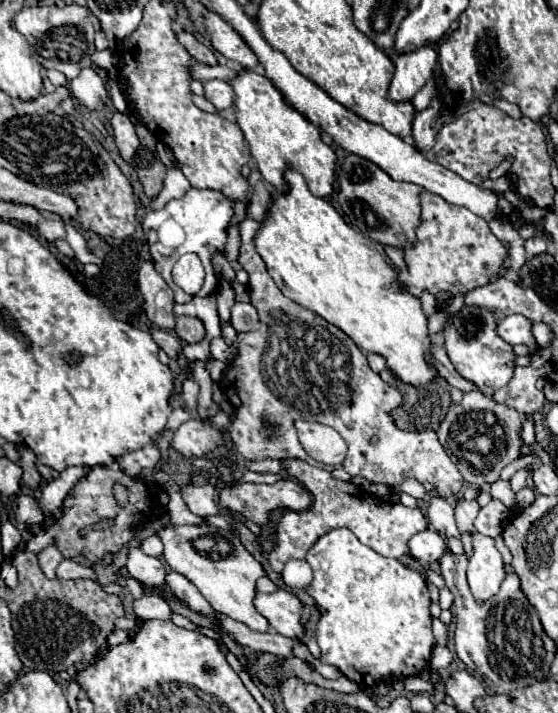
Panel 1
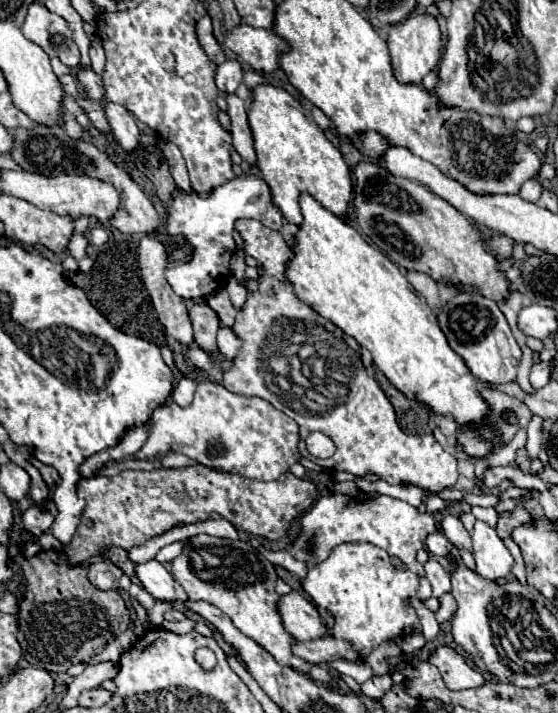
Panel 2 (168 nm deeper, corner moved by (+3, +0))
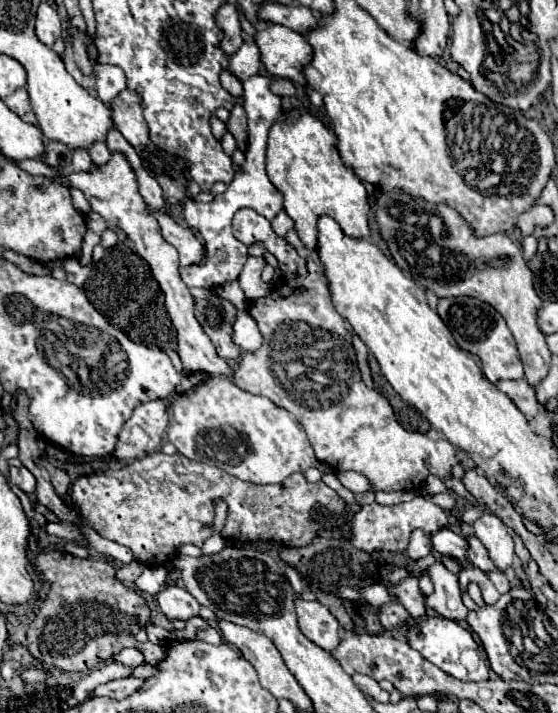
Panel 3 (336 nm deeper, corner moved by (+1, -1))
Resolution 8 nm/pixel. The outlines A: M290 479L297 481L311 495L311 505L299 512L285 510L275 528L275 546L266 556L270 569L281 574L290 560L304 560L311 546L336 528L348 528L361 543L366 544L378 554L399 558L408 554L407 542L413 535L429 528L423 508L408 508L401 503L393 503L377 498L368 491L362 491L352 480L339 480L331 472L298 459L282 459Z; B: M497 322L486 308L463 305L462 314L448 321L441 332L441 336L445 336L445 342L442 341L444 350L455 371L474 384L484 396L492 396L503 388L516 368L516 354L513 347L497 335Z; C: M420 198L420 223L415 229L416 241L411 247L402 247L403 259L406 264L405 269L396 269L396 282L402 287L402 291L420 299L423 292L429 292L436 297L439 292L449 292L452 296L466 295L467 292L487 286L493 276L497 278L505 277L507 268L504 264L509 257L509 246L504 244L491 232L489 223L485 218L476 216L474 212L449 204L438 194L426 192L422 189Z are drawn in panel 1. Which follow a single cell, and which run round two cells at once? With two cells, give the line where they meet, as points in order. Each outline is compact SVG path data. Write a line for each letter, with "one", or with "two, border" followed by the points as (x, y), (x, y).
A: one
B: one
C: one

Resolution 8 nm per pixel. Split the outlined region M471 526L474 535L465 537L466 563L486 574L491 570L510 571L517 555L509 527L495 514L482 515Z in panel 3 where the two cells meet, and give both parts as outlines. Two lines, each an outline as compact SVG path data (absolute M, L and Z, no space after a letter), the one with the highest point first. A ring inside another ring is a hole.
M495 514L482 515L471 526L476 538L486 547L495 570L510 571L517 555L509 527Z
M475 535L465 538L467 541L466 563L481 569L486 574L487 571L495 570L486 547L482 545L478 538Z

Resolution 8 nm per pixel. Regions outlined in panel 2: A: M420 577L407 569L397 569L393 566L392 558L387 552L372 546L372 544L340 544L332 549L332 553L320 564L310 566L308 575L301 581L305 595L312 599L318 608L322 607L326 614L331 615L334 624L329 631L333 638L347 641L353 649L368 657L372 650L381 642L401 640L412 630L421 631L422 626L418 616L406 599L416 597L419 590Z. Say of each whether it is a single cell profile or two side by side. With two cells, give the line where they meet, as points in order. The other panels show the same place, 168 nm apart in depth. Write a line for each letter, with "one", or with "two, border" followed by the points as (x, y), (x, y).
A: one

